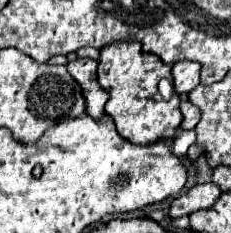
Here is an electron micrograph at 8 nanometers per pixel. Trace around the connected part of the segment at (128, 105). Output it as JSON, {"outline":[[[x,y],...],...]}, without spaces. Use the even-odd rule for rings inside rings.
{"outline":[[[115,42],[113,46],[105,46],[101,50],[99,62],[99,84],[109,94],[105,104],[107,114],[113,118],[117,132],[129,140],[131,144],[153,144],[159,140],[175,138],[177,128],[181,126],[179,112],[179,96],[171,96],[171,100],[163,100],[157,90],[161,78],[171,76],[171,66],[165,64],[155,54],[143,54],[139,42]]]}

